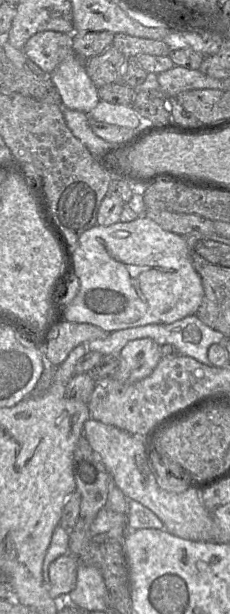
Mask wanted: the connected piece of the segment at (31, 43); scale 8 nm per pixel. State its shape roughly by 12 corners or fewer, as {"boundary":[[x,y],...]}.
{"boundary":[[36,33],[23,51],[45,74],[76,55],[72,36]]}

